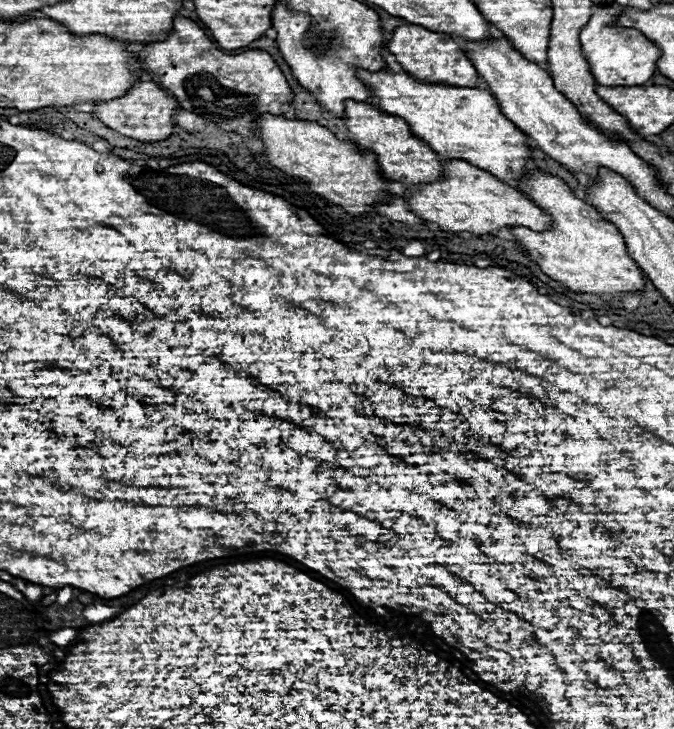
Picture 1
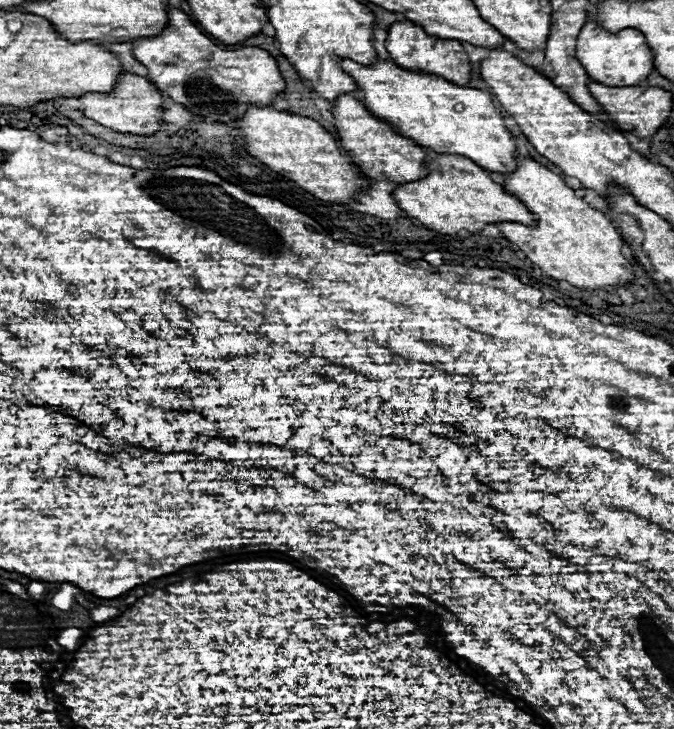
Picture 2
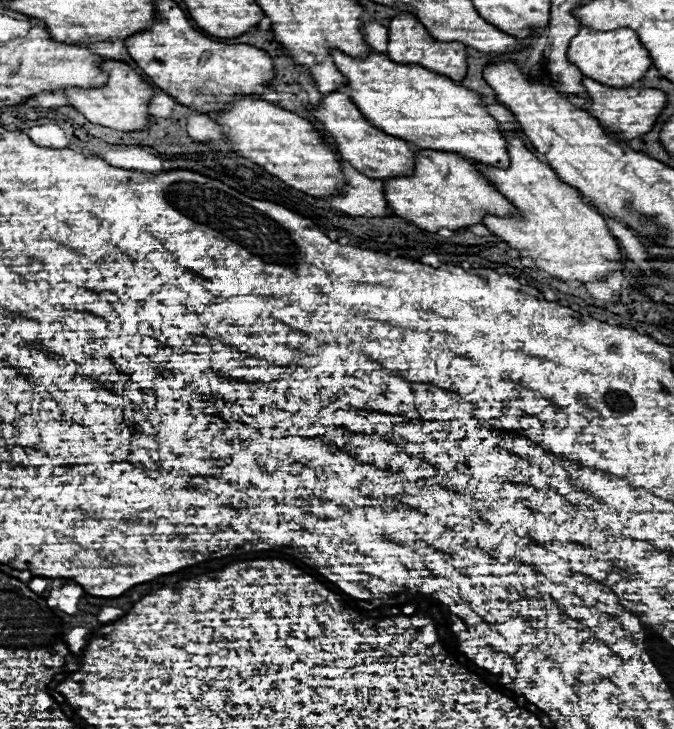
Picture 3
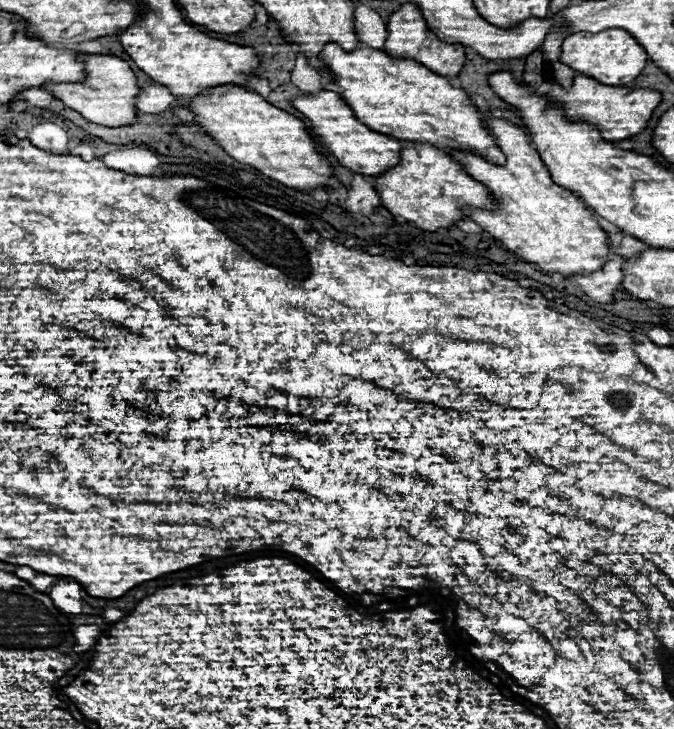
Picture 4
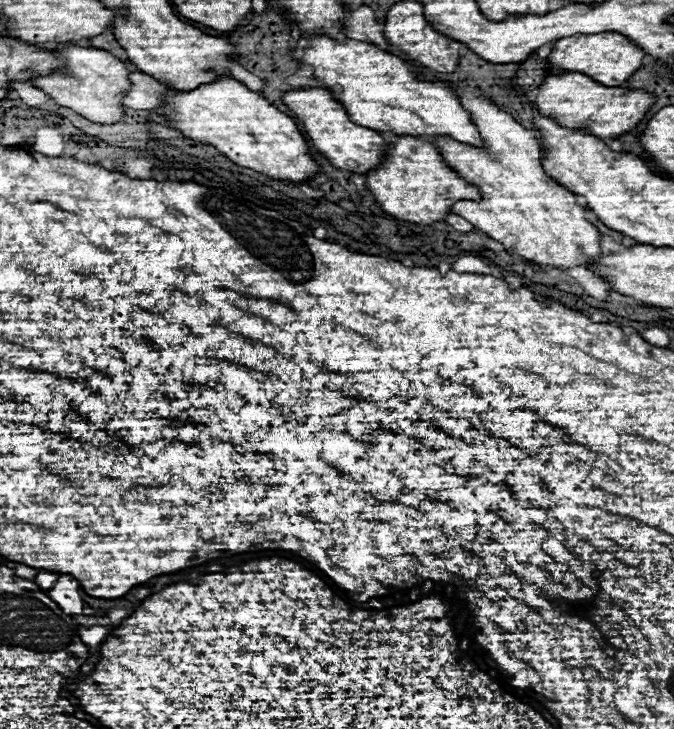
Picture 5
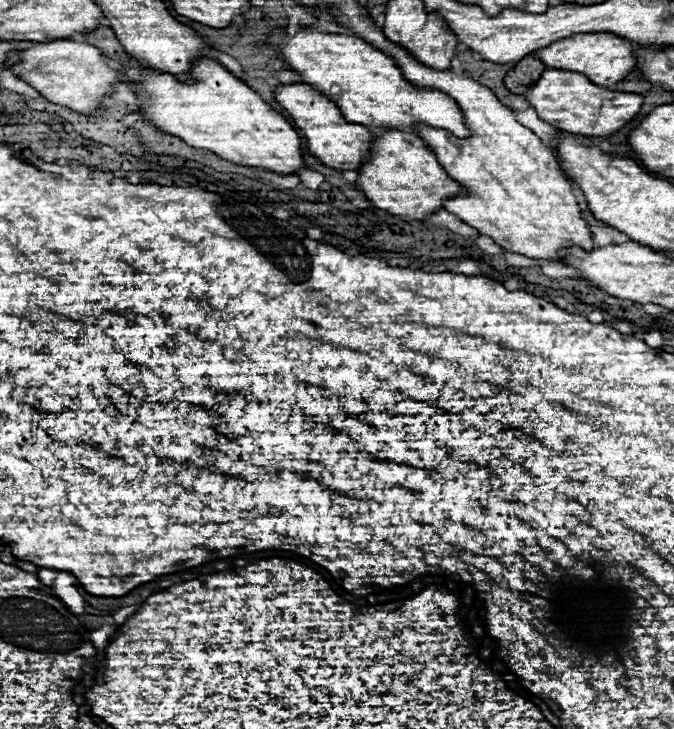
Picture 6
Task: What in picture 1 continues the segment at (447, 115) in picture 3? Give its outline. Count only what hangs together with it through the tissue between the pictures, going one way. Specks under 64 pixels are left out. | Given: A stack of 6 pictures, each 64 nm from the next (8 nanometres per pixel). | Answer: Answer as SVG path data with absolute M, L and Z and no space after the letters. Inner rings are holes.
M388 68L382 72L356 70L356 76L370 88L374 106L378 110L406 120L410 132L422 142L430 144L430 148L444 158L466 160L486 172L492 172L504 182L514 182L526 172L526 158L530 156L526 136L516 130L510 120L506 120L496 104L496 98L488 90L430 84L414 80L414 76L408 72L392 72Z

